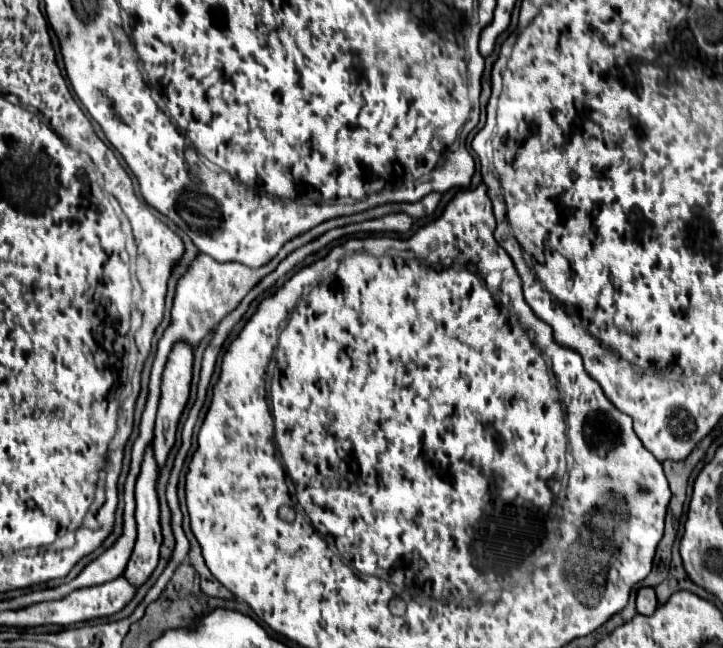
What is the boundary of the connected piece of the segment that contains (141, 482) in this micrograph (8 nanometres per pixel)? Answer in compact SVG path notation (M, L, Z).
M149 444L145 450L145 458L141 462L141 472L137 476L137 484L135 484L135 520L137 520L137 542L135 542L135 550L131 554L131 560L125 568L125 578L133 584L133 586L141 586L151 572L157 566L159 560L159 546L161 546L161 526L159 526L159 500L157 500L157 492L155 492L155 482L157 482L157 462L153 462L153 446Z

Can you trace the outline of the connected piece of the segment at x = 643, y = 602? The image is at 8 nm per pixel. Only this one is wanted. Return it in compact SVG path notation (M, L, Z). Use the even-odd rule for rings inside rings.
M641 588L637 592L637 612L643 616L651 616L657 608L657 598L655 598L655 590L653 588Z

